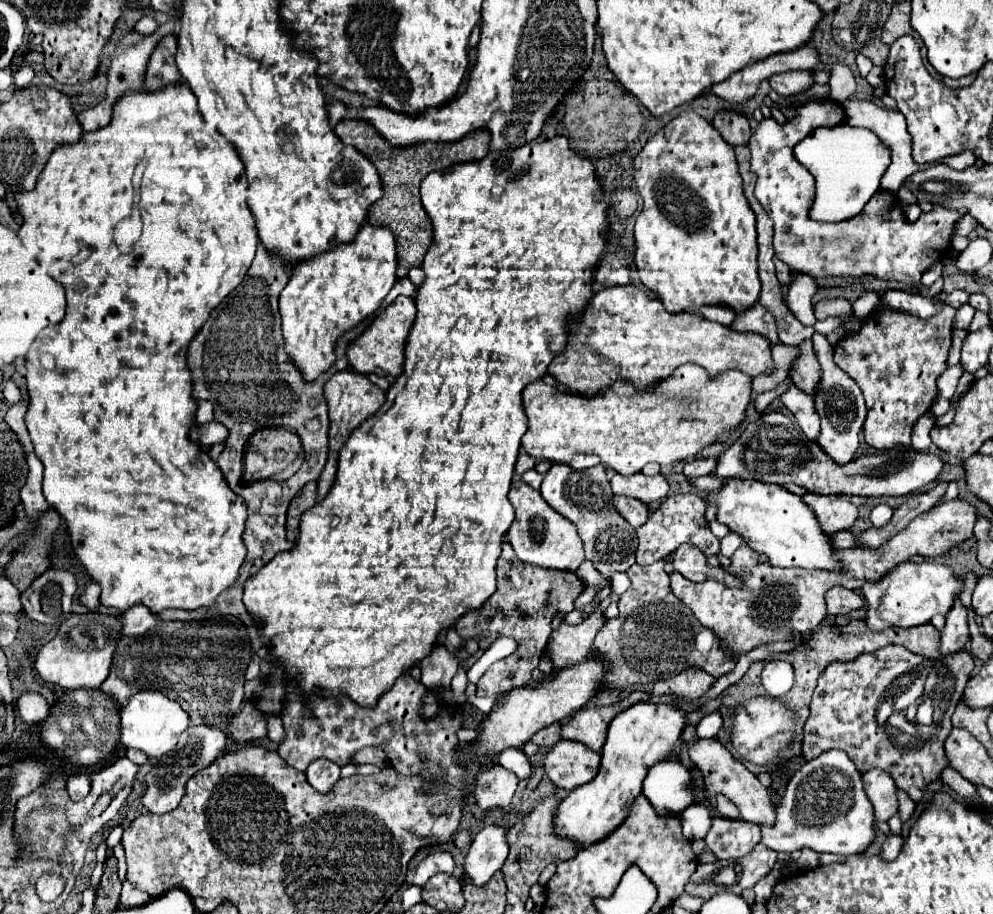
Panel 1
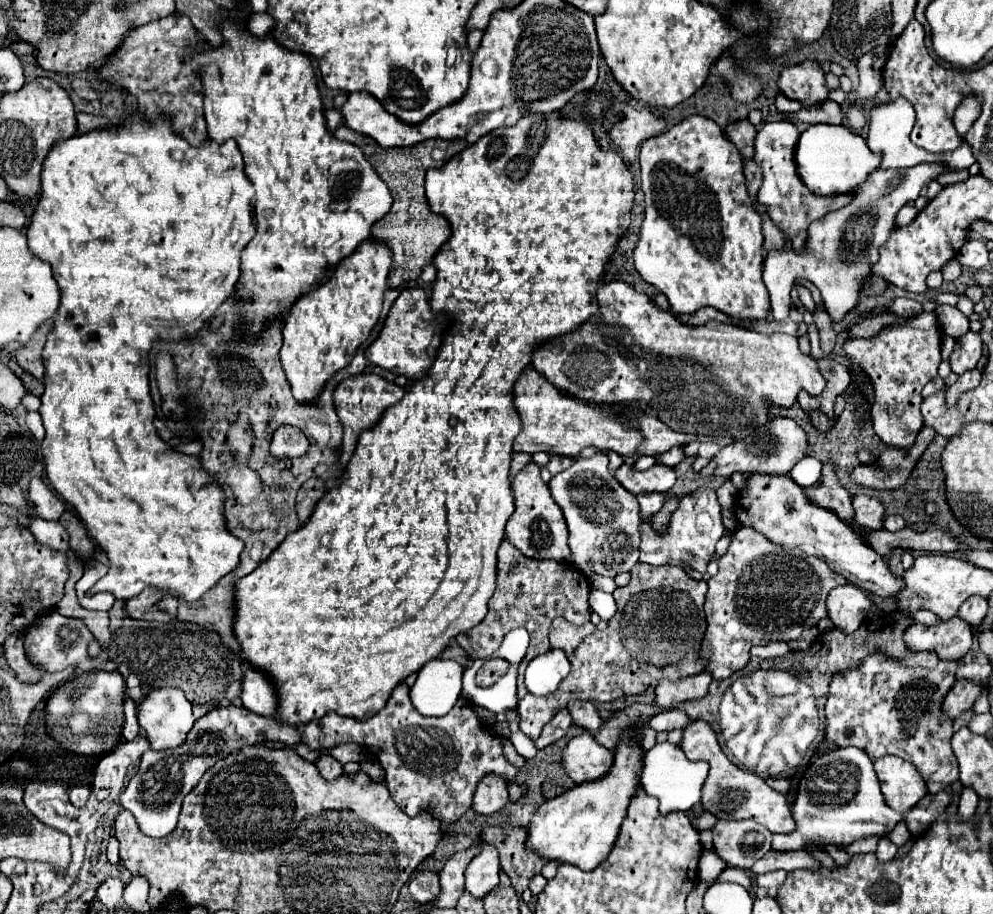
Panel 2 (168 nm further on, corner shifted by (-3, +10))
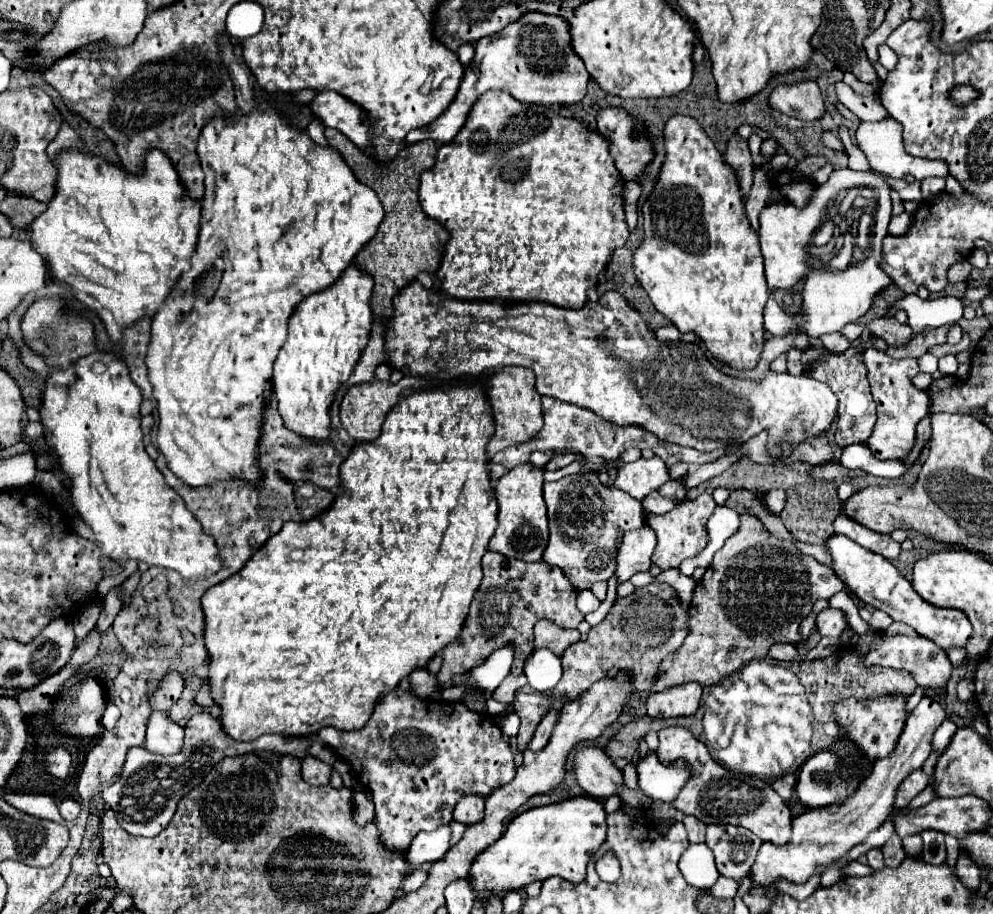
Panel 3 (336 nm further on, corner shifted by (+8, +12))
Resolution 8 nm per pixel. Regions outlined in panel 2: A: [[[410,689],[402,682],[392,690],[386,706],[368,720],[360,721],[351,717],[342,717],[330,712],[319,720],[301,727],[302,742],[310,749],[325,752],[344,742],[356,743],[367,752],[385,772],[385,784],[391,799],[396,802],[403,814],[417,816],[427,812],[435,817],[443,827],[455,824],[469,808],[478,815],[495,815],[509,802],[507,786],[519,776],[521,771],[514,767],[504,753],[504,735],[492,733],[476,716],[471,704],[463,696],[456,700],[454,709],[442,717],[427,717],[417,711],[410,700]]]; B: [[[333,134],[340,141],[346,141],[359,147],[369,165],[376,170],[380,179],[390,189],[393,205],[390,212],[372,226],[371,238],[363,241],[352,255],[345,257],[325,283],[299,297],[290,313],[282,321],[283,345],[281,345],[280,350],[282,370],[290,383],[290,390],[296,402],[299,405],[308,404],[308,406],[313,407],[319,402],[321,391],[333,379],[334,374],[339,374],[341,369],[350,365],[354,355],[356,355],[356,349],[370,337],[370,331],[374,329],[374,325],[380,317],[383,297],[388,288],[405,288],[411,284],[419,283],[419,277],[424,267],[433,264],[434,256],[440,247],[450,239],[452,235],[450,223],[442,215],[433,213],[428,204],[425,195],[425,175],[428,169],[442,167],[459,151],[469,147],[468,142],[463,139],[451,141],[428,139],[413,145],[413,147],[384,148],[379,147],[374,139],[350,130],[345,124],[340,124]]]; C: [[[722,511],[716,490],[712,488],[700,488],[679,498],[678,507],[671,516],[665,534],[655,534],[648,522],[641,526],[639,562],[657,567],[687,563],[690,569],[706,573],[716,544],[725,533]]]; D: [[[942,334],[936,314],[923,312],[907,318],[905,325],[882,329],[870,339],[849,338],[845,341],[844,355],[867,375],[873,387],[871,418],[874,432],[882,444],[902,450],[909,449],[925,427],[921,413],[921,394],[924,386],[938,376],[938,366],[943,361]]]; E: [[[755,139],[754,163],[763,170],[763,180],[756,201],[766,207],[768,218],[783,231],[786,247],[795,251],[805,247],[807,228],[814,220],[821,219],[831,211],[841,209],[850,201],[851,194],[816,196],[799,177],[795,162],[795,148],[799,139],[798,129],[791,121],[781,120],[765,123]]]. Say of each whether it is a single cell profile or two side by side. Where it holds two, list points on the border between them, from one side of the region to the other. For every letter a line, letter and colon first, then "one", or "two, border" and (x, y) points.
A: two, border (508, 782), (493, 774), (486, 774), (475, 786), (470, 804), (471, 807)
B: two, border (370, 239), (381, 243), (390, 253), (391, 262), (386, 276), (386, 285), (388, 287)
C: one
D: one
E: one

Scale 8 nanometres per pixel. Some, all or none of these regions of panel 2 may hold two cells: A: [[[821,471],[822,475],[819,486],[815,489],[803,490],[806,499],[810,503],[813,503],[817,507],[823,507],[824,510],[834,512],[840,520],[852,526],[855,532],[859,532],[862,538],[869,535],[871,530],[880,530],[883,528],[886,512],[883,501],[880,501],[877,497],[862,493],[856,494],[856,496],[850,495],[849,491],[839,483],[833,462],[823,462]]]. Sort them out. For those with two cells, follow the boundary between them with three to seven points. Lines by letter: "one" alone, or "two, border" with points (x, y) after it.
A: two, border (853, 496), (854, 518), (871, 529)

